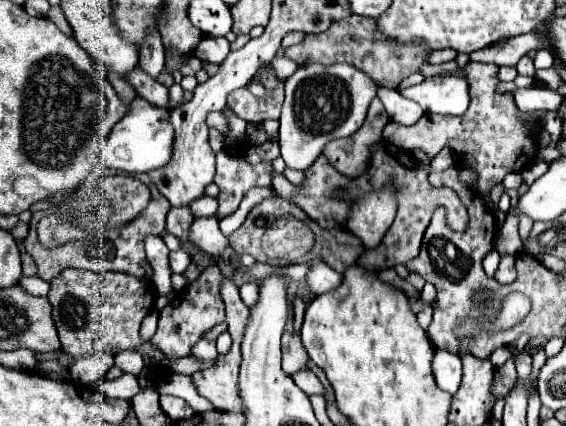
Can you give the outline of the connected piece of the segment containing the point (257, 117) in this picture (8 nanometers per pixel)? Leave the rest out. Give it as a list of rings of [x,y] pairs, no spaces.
[[[270,64],[260,66],[258,80],[270,82],[270,90],[274,92],[274,96],[270,100],[256,98],[254,94],[250,94],[248,88],[238,88],[238,90],[230,92],[228,108],[232,108],[232,112],[238,118],[252,122],[252,124],[262,124],[266,120],[279,120],[285,98],[284,81],[276,76],[276,72]]]

